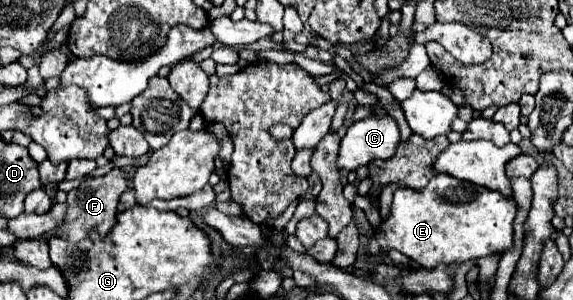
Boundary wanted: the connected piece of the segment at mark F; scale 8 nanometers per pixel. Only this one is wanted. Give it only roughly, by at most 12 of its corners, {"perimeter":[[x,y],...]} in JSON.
{"perimeter":[[124,169],[82,181],[68,193],[56,235],[78,241],[94,227],[110,233]]}

